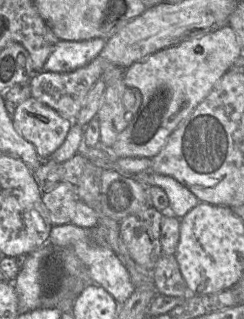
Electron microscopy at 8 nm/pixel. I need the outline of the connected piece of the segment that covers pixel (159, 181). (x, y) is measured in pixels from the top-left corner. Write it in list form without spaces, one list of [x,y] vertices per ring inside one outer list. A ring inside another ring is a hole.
[[[150,170],[124,176],[136,178],[147,188],[150,186],[162,188],[169,199],[169,212],[179,219],[200,203],[199,199],[187,187],[171,176],[156,174]]]

